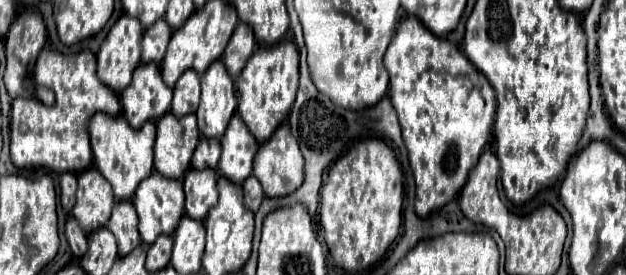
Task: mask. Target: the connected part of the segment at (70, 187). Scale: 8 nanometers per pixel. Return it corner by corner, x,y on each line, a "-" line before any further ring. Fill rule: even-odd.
65,173
61,175
61,205
65,211
71,213
73,205
75,205
75,191
77,191
77,177
73,173

